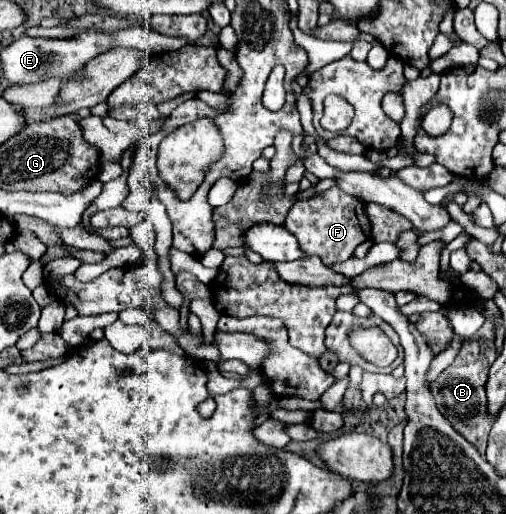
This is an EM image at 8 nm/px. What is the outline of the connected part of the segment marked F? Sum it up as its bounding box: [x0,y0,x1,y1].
[284,186,370,266]

